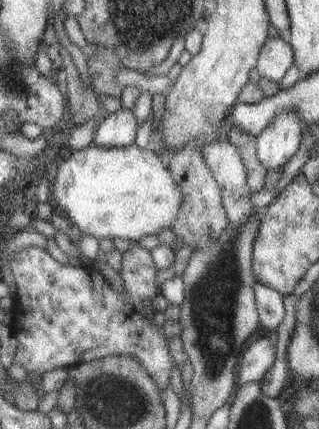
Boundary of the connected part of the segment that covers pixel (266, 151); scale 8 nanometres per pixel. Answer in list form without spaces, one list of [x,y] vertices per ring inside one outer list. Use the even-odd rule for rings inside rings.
[[[279,113],[256,135],[256,156],[265,171],[277,169],[297,151],[303,123],[295,113]]]

